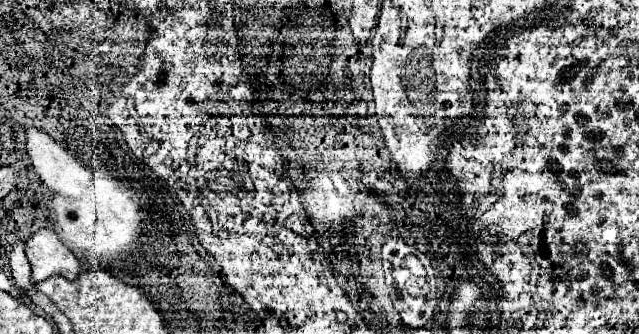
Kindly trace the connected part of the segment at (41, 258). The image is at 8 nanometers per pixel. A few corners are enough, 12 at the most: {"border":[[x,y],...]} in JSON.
{"border":[[51,229],[25,243],[33,283],[61,275],[73,281],[79,259]]}

